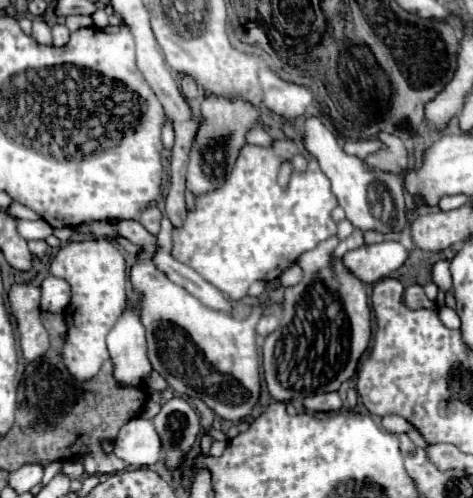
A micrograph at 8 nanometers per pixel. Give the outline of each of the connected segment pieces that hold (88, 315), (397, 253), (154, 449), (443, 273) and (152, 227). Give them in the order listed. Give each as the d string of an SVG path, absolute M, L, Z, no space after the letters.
M108 239L76 241L76 243L68 243L58 249L56 257L50 263L50 275L62 277L70 285L70 293L72 293L72 301L64 311L64 319L68 325L68 335L62 345L64 365L68 367L68 373L74 379L80 379L80 381L92 379L100 371L102 363L108 359L106 335L116 325L122 311L126 309L126 261L124 261L122 253L116 247L112 247L112 243Z
M382 241L348 251L342 259L360 281L376 283L398 271L406 263L408 255L408 249L400 241Z
M132 417L116 435L114 455L128 467L150 467L160 459L160 439L148 419Z
M438 261L438 263L434 265L432 277L434 277L434 283L436 283L440 289L444 289L444 291L452 289L452 277L450 277L450 263L448 263L448 261Z
M150 205L146 211L142 211L142 215L138 217L138 221L150 231L150 233L158 233L160 231L160 219L162 219L162 211L158 211L158 207Z

